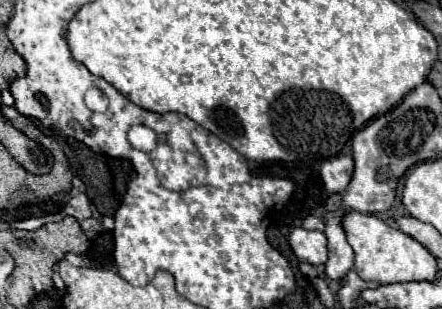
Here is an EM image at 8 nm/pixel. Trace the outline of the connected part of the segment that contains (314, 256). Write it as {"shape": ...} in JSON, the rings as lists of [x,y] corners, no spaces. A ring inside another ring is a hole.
{"shape":[[[298,226],[290,234],[290,246],[300,262],[318,266],[328,260],[328,240],[326,240],[324,232],[306,230],[306,228]]]}

